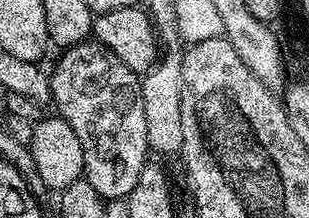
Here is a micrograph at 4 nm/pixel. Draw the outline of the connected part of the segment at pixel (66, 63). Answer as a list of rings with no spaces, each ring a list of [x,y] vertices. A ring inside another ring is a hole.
[[[95,42],[65,48],[61,56],[64,57],[57,62],[56,69],[51,69],[50,72],[51,103],[56,104],[55,111],[66,122],[70,122],[78,142],[82,142],[83,179],[88,180],[90,186],[94,186],[94,190],[98,190],[105,201],[125,199],[134,190],[134,186],[138,186],[138,178],[144,173],[149,163],[148,156],[150,157],[146,138],[146,110],[142,110],[141,77],[132,72],[130,66],[122,62],[122,58]]]

